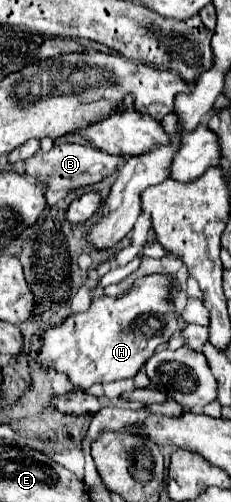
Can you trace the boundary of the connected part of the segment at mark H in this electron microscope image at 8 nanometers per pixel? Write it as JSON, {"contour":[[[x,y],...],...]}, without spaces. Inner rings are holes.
{"contour":[[[152,274],[136,280],[134,288],[122,298],[96,298],[86,312],[74,314],[60,326],[48,328],[42,334],[42,348],[36,356],[36,362],[44,370],[54,370],[68,376],[68,380],[80,390],[86,390],[92,384],[134,378],[152,352],[166,344],[168,338],[184,326],[180,314],[168,304],[168,288],[168,276]]]}

